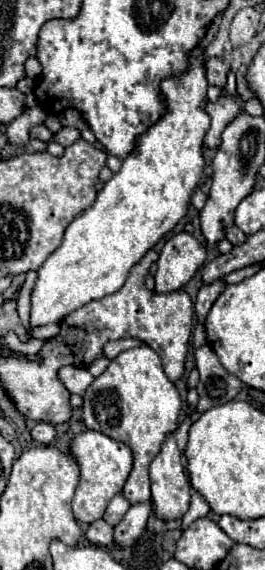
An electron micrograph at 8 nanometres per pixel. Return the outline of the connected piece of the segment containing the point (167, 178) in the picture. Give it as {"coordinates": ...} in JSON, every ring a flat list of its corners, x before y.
{"coordinates":[[196,48,192,52,188,70,172,80,164,80,162,84,162,92,168,100,168,112,144,136,138,136,138,146,122,162,120,172,116,172,104,184,104,188,96,194,94,204,68,224,62,244,38,268,38,278,30,296,30,328,60,324,68,314,86,306,88,302,118,292,124,286,130,268,136,266,142,256,186,216,190,196,194,194,204,168,202,138,210,128,210,118,204,112,206,88,208,82,202,66,202,48]]}

